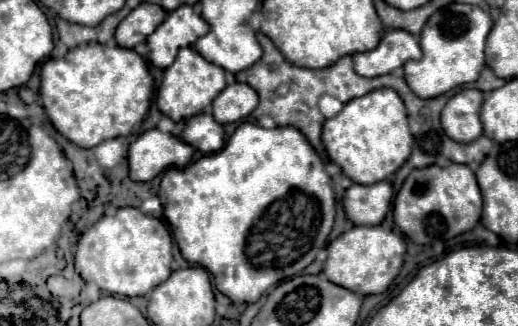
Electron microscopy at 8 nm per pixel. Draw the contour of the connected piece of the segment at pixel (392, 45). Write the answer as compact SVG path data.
M396 28L388 30L374 50L354 54L352 58L354 58L354 70L360 76L376 78L390 74L396 68L402 68L404 62L408 60L420 60L422 50L414 34Z

